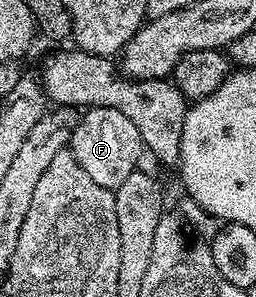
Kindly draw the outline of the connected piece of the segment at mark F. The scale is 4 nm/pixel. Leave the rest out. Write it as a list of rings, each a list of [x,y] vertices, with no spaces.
[[[89,108],[77,119],[70,150],[78,166],[82,166],[82,170],[86,170],[98,186],[115,190],[126,182],[126,178],[130,178],[132,172],[137,171],[139,164],[136,163],[145,146],[138,134],[138,126],[134,126],[126,114],[113,108]]]

